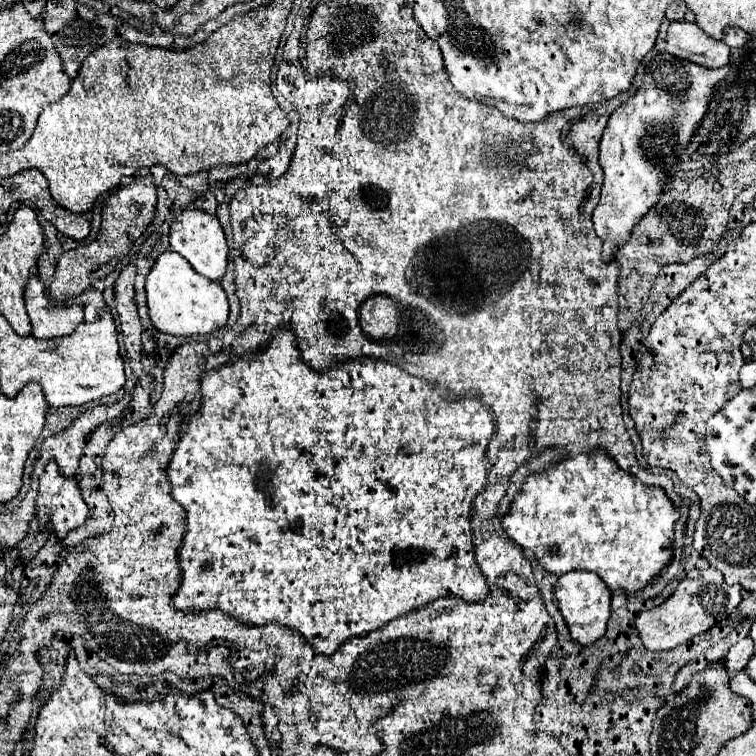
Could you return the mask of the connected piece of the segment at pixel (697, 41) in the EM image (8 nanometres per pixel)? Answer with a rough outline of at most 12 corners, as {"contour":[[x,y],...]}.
{"contour":[[686,20],[668,26],[666,50],[706,68],[728,64],[730,48]]}

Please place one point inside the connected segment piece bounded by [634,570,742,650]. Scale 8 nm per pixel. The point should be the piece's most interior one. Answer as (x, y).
(696, 605)

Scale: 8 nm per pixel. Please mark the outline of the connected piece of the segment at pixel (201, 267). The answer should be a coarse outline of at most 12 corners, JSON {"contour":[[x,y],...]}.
{"contour":[[184,210],[170,248],[196,272],[220,280],[228,264],[214,214]]}

